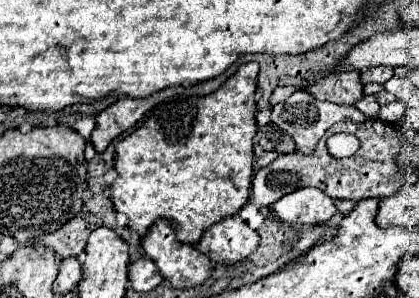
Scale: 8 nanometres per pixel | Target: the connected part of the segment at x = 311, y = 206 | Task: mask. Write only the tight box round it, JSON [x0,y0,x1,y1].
[274,188,336,224]

